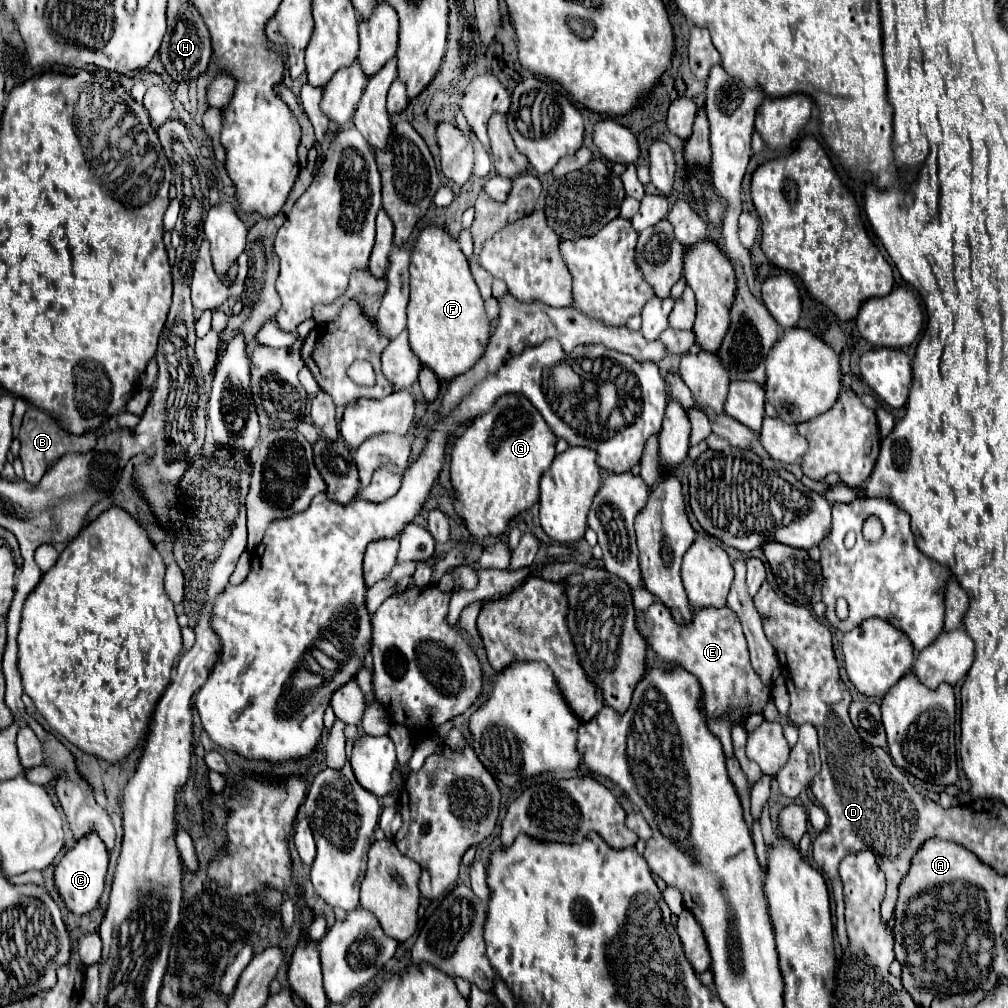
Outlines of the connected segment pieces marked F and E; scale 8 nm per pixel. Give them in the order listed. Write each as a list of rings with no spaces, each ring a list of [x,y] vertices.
[[[428,224],[420,230],[410,254],[410,302],[408,302],[408,340],[418,360],[440,380],[452,380],[468,372],[484,354],[488,344],[490,320],[478,292],[470,262],[456,238],[444,228]]]
[[[654,600],[652,610],[638,616],[638,630],[662,660],[678,664],[698,678],[704,694],[704,708],[710,716],[720,716],[722,712],[742,712],[746,716],[764,712],[770,700],[770,688],[750,664],[748,642],[740,618],[732,608],[698,608],[688,624],[678,624],[672,612],[660,600]]]

